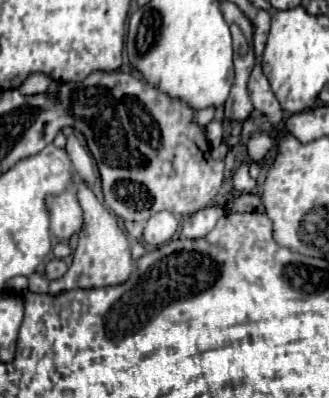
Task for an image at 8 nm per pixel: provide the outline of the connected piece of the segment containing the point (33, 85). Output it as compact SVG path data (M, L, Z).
M32 73L32 75L28 75L26 81L18 87L18 91L20 91L22 95L36 95L36 93L44 93L50 83L52 83L52 77L44 75L44 73Z

